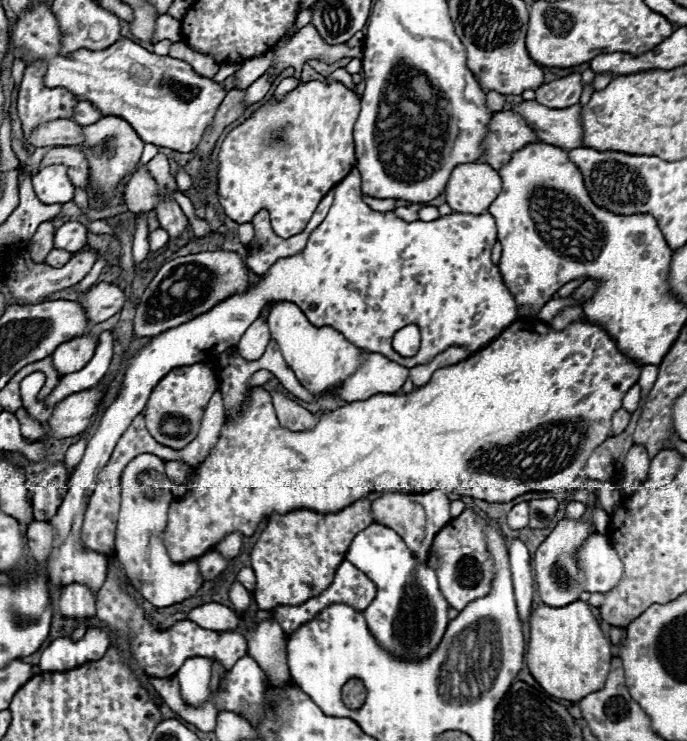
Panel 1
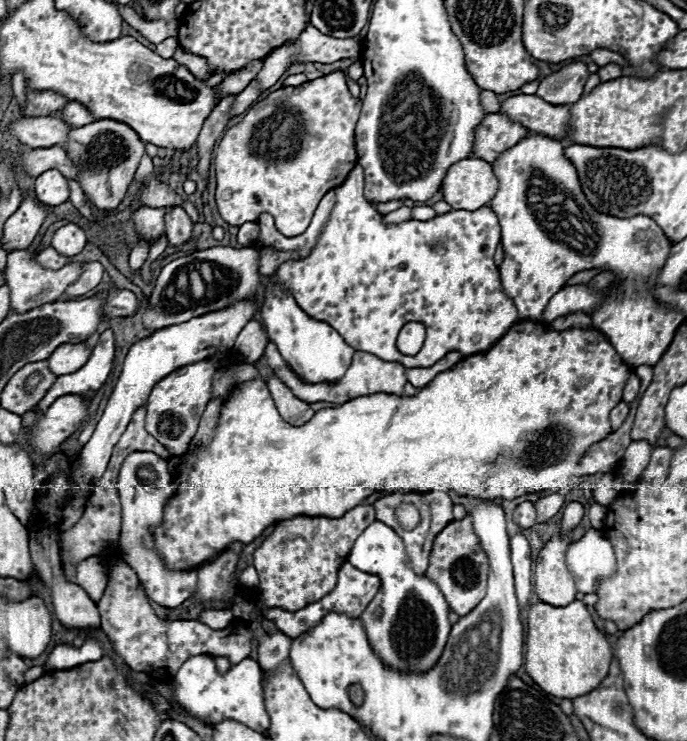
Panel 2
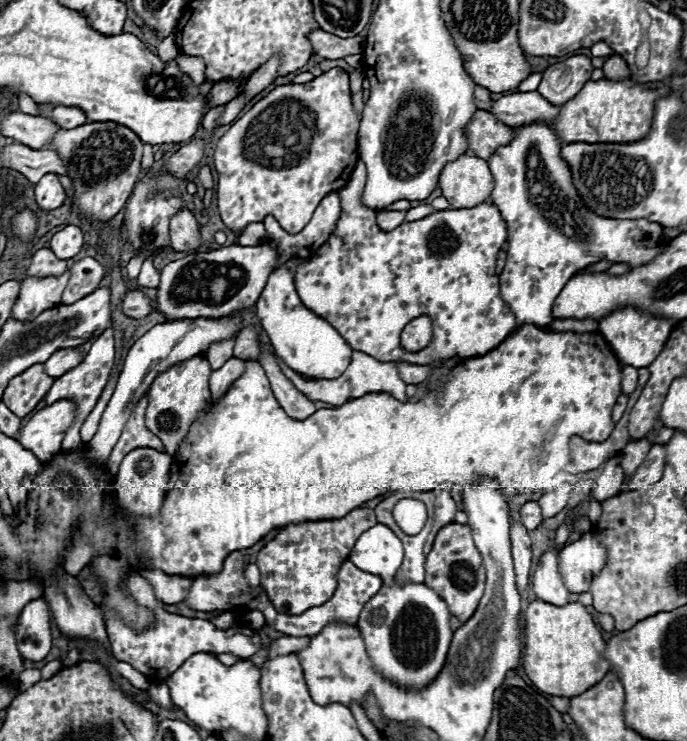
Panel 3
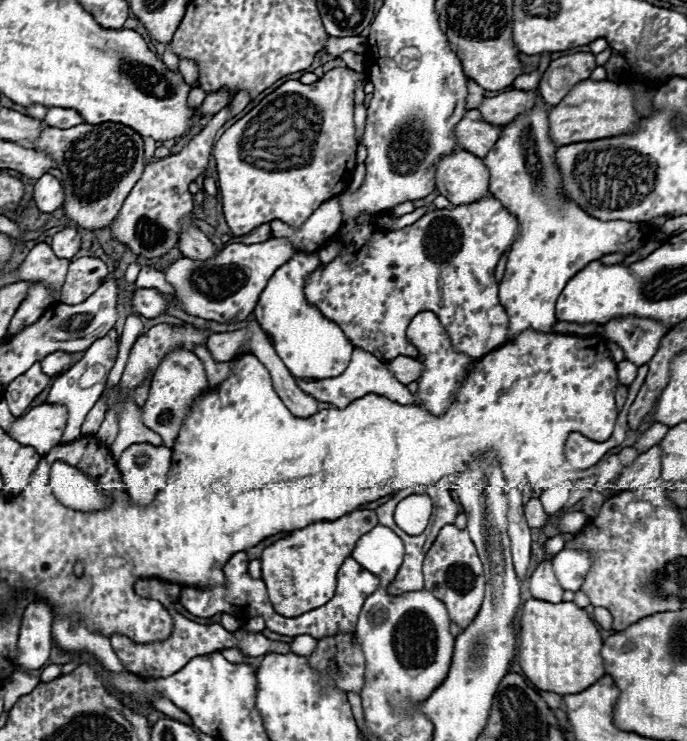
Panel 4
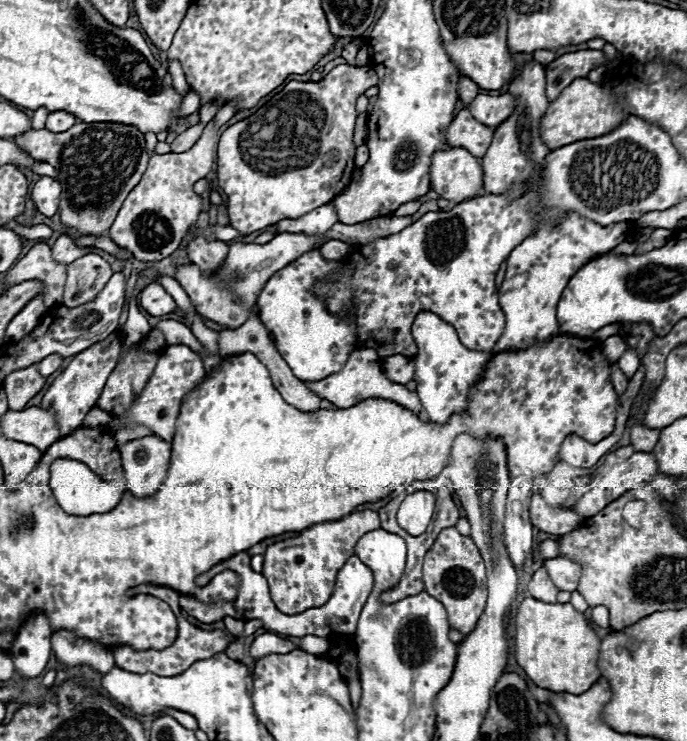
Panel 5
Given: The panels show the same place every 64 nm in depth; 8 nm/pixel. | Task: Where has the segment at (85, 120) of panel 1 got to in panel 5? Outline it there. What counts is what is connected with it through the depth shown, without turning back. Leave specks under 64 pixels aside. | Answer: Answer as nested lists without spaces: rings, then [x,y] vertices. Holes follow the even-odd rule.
[[[50,112],[48,120],[46,120],[46,128],[52,130],[52,132],[64,132],[64,130],[72,128],[78,122],[80,120],[70,112]]]

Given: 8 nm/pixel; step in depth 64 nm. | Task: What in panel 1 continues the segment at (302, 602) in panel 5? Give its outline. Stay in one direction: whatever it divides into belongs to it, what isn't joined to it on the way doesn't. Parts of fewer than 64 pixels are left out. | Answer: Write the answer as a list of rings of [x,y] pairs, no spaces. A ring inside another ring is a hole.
[[[366,498],[356,500],[352,506],[338,510],[334,514],[324,514],[324,512],[308,510],[308,508],[290,510],[286,514],[274,512],[268,518],[264,532],[260,534],[258,542],[254,544],[254,548],[250,552],[250,564],[256,574],[258,608],[274,610],[276,606],[282,606],[282,604],[302,604],[302,600],[308,600],[310,596],[318,596],[318,592],[322,592],[322,588],[326,588],[330,584],[330,580],[334,578],[334,568],[338,568],[338,564],[344,560],[344,554],[346,554],[352,538],[360,530],[368,528],[372,522],[374,522],[374,518],[372,518],[372,510],[370,510],[370,502]]]

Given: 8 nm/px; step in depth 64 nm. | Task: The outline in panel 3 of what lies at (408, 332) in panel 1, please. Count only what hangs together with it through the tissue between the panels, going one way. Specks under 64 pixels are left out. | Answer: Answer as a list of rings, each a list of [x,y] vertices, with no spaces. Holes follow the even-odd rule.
[[[426,316],[414,318],[410,324],[404,326],[402,334],[400,334],[400,346],[406,352],[418,352],[422,348],[426,348],[426,344],[430,344],[432,340],[432,322]]]

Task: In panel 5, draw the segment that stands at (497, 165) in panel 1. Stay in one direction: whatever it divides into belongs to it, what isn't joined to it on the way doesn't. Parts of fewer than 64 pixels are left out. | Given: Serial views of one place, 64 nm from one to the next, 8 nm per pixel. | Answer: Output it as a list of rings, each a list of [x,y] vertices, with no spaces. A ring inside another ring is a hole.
[[[460,110],[454,118],[454,122],[444,132],[446,142],[452,148],[466,148],[472,156],[482,158],[494,138],[494,130],[486,124],[472,118],[470,110]]]

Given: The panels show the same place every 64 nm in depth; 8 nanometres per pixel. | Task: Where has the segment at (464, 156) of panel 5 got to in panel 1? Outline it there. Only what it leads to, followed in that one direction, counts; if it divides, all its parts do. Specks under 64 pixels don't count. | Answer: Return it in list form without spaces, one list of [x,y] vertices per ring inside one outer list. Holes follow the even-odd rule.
[[[458,164],[446,184],[446,202],[464,214],[482,214],[502,190],[502,180],[490,164]]]

